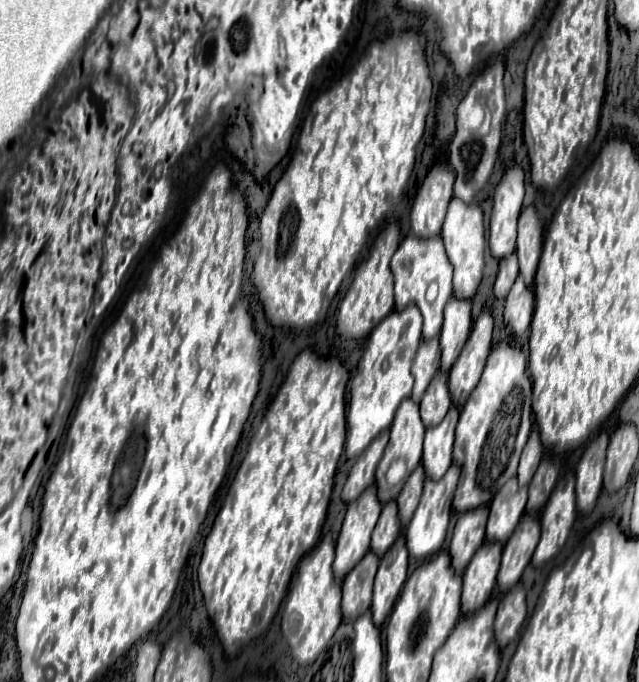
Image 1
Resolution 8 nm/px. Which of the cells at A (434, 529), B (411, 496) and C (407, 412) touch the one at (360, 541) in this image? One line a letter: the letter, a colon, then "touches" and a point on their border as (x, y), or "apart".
A: apart
B: apart
C: touches (377, 494)

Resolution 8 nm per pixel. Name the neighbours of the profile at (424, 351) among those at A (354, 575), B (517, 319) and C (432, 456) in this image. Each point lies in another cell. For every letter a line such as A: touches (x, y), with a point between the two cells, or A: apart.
A: apart
B: apart
C: apart

